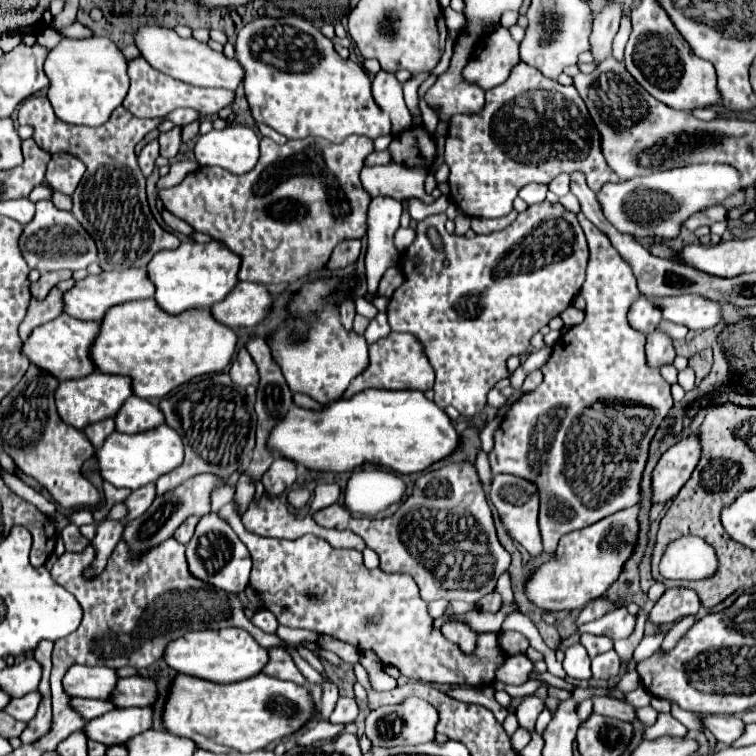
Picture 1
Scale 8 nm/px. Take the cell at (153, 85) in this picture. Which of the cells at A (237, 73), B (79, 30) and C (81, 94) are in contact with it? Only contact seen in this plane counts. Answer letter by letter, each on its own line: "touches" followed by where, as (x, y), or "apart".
A: touches (181, 79)
B: apart
C: touches (129, 82)

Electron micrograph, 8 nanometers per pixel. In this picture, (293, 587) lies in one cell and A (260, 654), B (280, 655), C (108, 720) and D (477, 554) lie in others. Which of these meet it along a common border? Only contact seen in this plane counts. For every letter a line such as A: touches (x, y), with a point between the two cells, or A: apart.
A: apart
B: apart
C: apart
D: touches (408, 575)

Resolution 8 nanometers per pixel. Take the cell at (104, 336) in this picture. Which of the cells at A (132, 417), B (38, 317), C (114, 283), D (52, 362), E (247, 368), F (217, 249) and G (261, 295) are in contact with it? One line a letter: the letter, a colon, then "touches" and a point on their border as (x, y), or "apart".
A: touches (143, 397)
B: apart
C: touches (126, 302)
D: touches (92, 345)
E: touches (231, 360)
F: touches (180, 312)
G: touches (219, 321)

